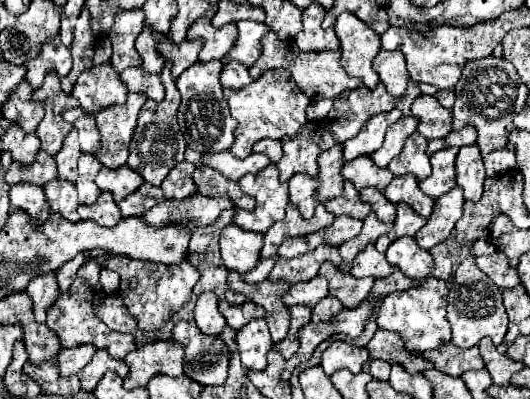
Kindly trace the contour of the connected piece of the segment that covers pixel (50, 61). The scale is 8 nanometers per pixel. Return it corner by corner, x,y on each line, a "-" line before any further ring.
60,37
58,39
50,39
42,45
40,55
36,59
30,59
26,63
26,81
36,89
40,87
40,83
44,81
44,75
48,71
56,71
60,77
68,75
72,67
72,57
70,57
70,49
62,45

